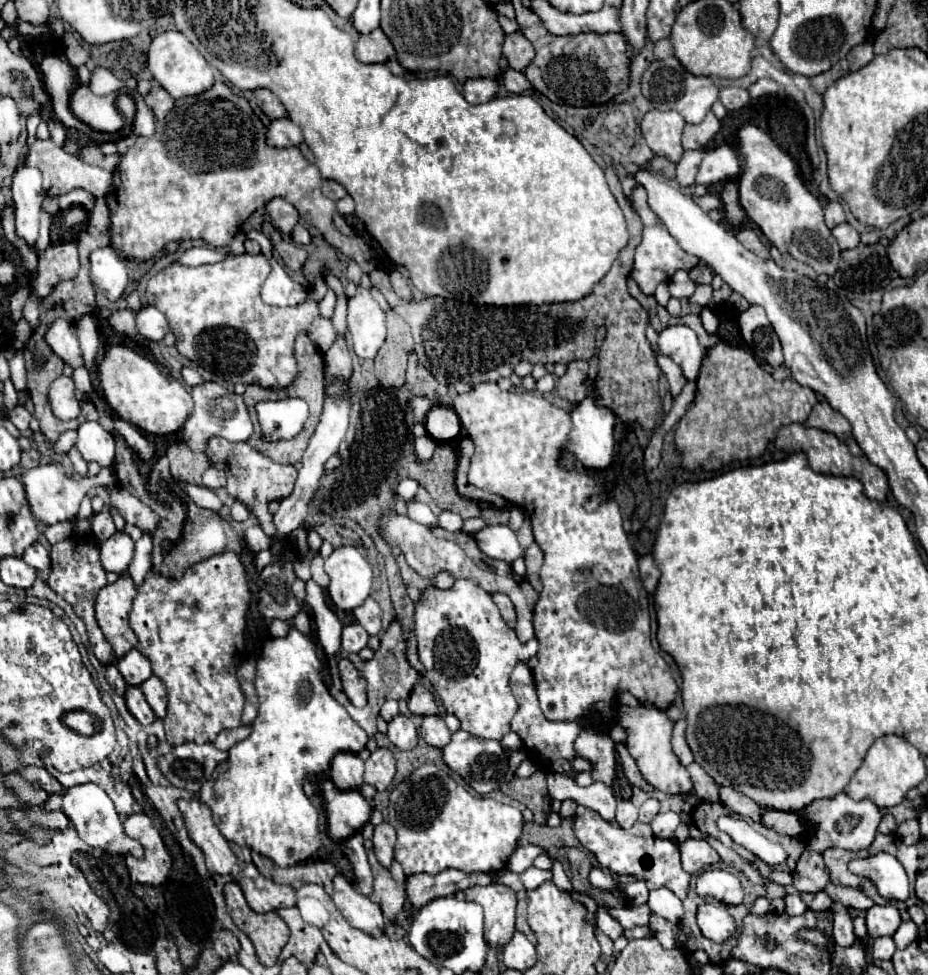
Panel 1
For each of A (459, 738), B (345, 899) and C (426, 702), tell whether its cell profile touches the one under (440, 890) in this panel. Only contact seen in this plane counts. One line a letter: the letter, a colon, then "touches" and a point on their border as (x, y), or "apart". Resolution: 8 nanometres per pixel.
A: apart
B: apart
C: apart

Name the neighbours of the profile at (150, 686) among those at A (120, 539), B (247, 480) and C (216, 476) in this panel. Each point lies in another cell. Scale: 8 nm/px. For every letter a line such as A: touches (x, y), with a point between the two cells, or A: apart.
A: apart
B: apart
C: apart

